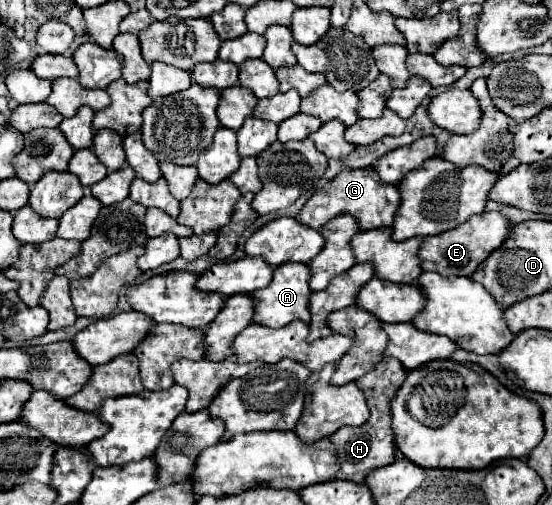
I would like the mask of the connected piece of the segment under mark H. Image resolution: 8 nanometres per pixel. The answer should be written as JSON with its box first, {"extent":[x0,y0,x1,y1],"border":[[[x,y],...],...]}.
{"extent":[331,358,409,476],"border":[[[383,358],[375,366],[373,372],[369,372],[357,380],[359,388],[365,392],[371,416],[363,426],[355,426],[355,428],[343,426],[331,436],[331,442],[335,444],[335,454],[339,458],[343,474],[349,476],[355,472],[371,472],[379,466],[387,466],[387,464],[395,462],[397,446],[395,446],[395,434],[393,434],[393,426],[391,426],[391,400],[395,398],[397,390],[405,382],[407,374],[409,372],[405,372],[405,368],[401,366],[401,362],[397,362],[397,358]]]}

